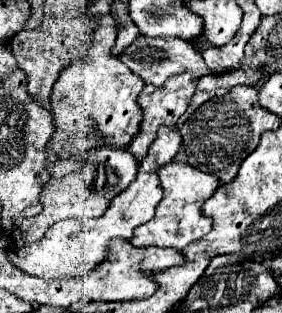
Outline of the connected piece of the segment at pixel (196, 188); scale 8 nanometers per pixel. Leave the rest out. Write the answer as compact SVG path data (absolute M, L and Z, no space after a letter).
M171 161L157 169L163 187L163 199L155 209L155 217L139 227L135 227L131 243L145 247L145 245L159 245L159 247L175 247L183 249L189 243L201 239L211 229L211 219L203 213L203 203L215 193L219 187L219 179L213 173L203 173L197 167L191 167L181 161Z

